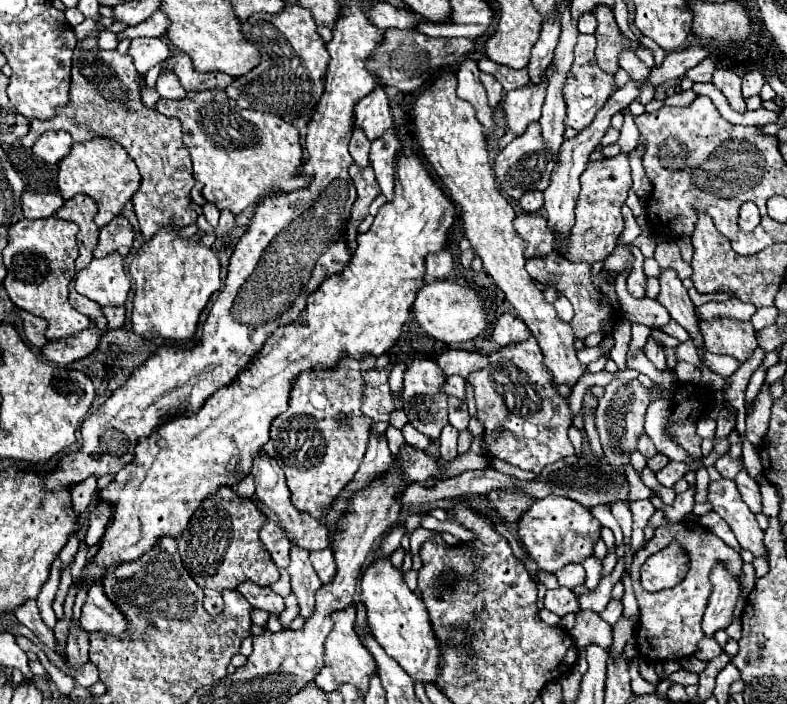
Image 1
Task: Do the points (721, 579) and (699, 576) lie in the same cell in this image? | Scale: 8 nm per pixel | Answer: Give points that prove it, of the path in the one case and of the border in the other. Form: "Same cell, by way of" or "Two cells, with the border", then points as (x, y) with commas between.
Two cells, with the border (703, 636), (701, 624), (713, 591), (711, 582), (712, 569), (717, 564), (723, 564), (739, 585)

